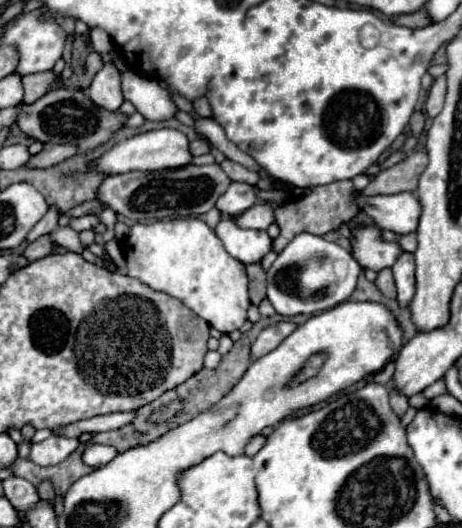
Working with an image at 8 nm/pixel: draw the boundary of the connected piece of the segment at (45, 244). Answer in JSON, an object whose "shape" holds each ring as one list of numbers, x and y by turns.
{"shape":[[43,235,39,237,37,241,29,243,23,251,23,257,29,259,29,261,35,261,35,259,41,259,41,257,47,257,49,253,53,253,53,243]]}

